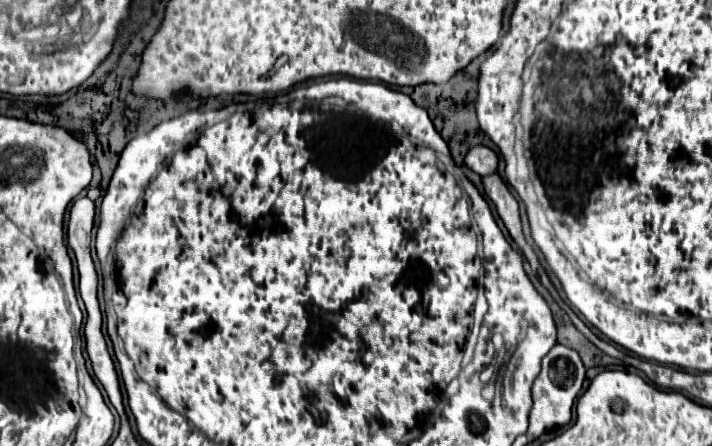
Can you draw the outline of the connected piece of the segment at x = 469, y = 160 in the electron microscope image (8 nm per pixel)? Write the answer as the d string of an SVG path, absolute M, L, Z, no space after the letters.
M474 145L474 147L470 147L464 161L466 161L466 165L468 165L474 173L478 173L478 175L490 175L490 173L494 173L496 167L498 167L498 157L496 157L496 153L494 153L492 149L484 147L484 145Z

